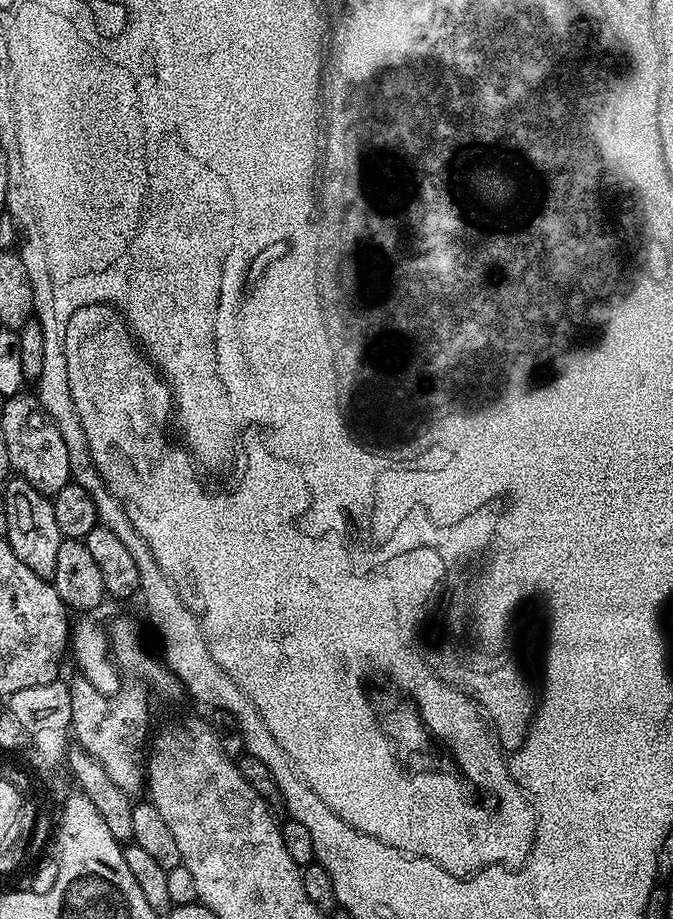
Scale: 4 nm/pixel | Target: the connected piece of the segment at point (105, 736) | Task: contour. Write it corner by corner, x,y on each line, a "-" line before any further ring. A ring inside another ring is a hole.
83,678
71,681
70,687
72,689
70,732
71,735
76,735
75,743
101,764
119,790
124,791
128,797
139,797
136,795
139,792
143,793
146,788
146,741
150,736
147,690
138,689
136,696
121,695
119,698
109,698
103,696

